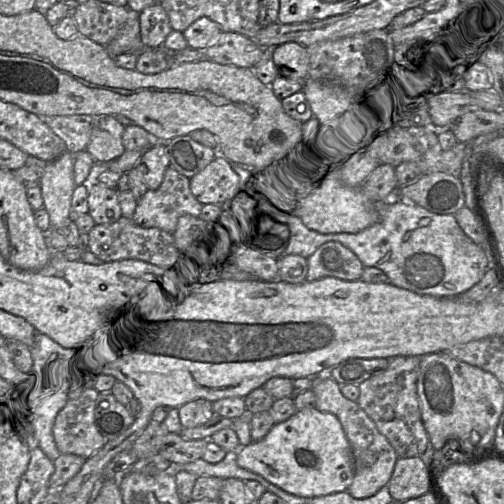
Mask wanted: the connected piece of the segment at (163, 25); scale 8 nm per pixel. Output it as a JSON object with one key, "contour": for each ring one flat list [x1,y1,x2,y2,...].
{"contour":[[160,3,146,7,139,13,141,42,149,48,163,46,173,30,169,16]]}

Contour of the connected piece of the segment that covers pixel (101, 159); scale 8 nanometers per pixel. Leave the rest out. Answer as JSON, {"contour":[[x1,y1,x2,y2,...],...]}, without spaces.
{"contour":[[113,116,96,118,85,151,94,158,95,163,107,163,120,157,126,151,122,142,124,130,125,126]]}

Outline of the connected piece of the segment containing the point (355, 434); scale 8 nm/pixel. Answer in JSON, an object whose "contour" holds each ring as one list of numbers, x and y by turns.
{"contour":[[315,376,311,388,316,395,316,406,320,411,333,413,341,422,343,430,350,443,354,463,354,478,348,491,355,498,367,498,386,485,392,475,398,455,388,441,380,433,374,421,359,406,357,401,349,400,340,391,339,383,330,376]]}

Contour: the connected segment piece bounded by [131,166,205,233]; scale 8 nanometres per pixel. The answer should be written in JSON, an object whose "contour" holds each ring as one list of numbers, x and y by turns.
{"contour":[[167,167,164,172,161,185,155,190,147,190,137,201,137,205,131,219,140,227,159,228,172,233,177,225,179,217,183,215,196,217,201,204,193,196,190,190,190,178,180,174,172,167]]}

